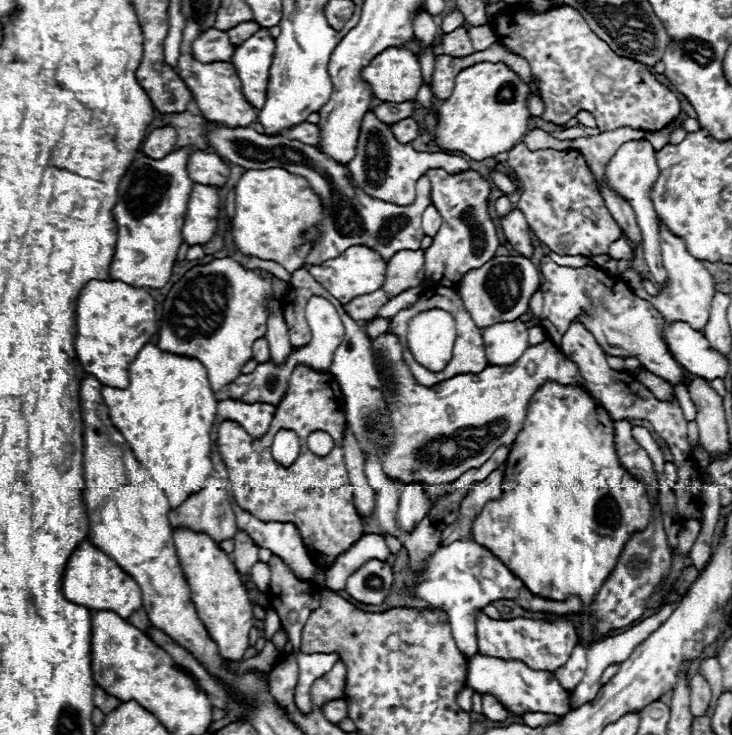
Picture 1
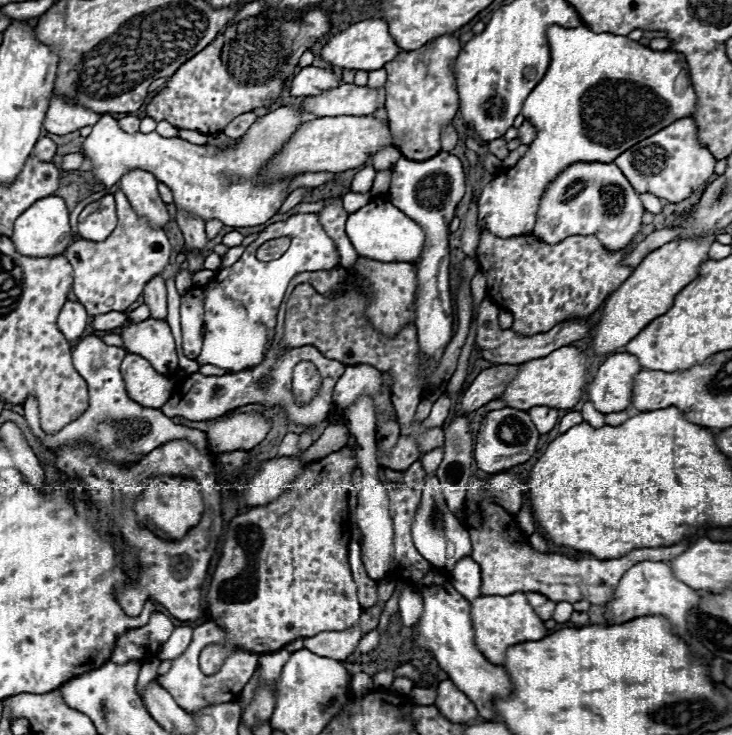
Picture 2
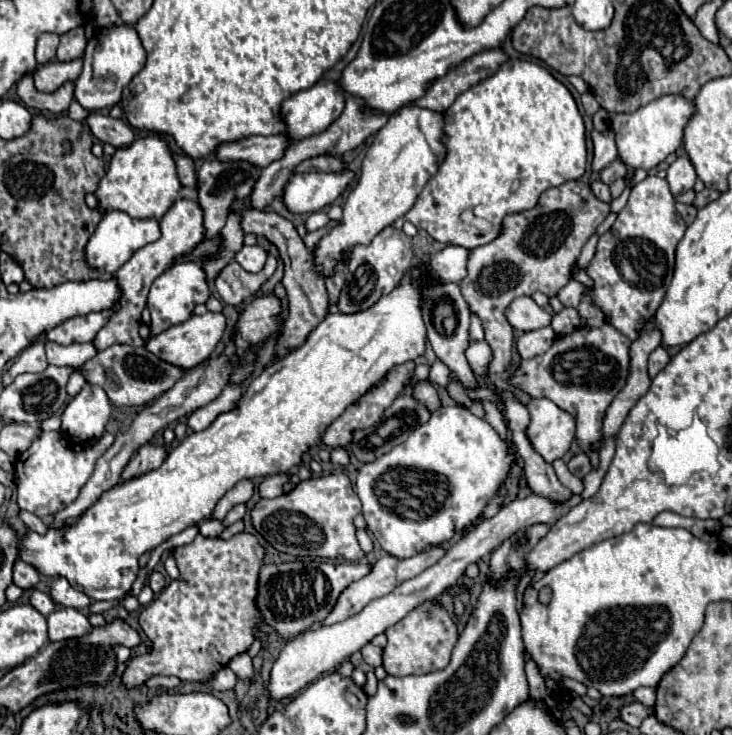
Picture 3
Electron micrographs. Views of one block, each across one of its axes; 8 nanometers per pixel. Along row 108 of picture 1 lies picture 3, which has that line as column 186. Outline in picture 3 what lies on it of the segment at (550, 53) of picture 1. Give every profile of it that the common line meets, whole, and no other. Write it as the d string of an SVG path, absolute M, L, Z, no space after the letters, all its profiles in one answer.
M198 534L194 542L178 546L174 558L182 580L170 582L142 612L140 626L152 640L152 652L148 656L134 656L126 662L126 672L122 674L122 684L132 690L146 684L152 676L178 676L188 682L208 680L214 672L224 668L232 656L246 652L256 638L256 628L270 632L270 626L262 626L258 610L254 610L254 598L258 592L258 570L262 566L264 548L252 534L234 534L230 540L204 538Z

